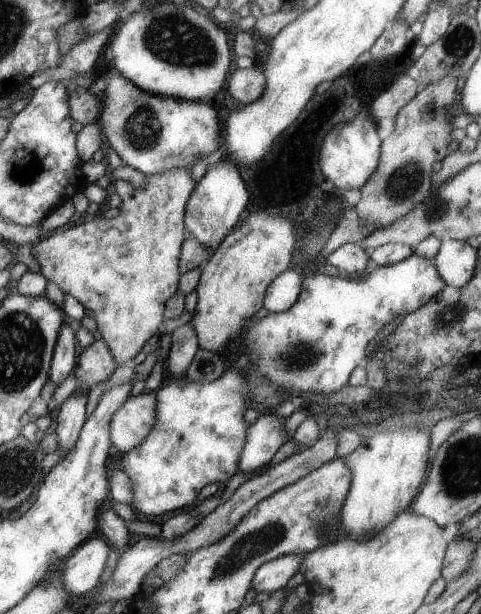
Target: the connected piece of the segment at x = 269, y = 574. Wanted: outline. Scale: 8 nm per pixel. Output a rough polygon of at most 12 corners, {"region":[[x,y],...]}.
{"region":[[304,555],[280,556],[258,568],[256,594],[285,588]]}

